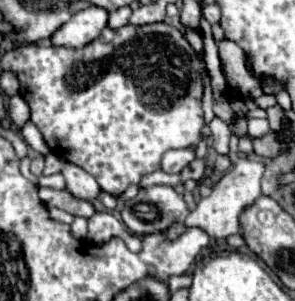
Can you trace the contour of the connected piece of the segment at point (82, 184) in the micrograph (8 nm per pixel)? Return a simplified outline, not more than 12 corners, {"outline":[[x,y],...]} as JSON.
{"outline":[[68,163],[66,189],[84,201],[100,195],[96,179]]}

